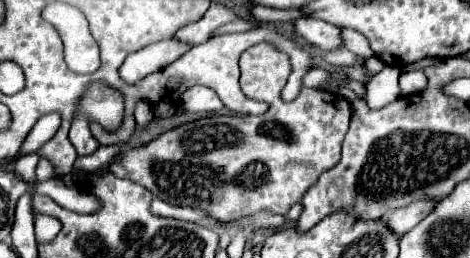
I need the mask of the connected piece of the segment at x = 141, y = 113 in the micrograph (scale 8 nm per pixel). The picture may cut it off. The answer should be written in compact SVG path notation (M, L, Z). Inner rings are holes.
M139 102L139 104L137 104L137 110L135 110L135 118L137 118L139 124L149 124L149 120L153 118L153 108L151 108L151 104Z

